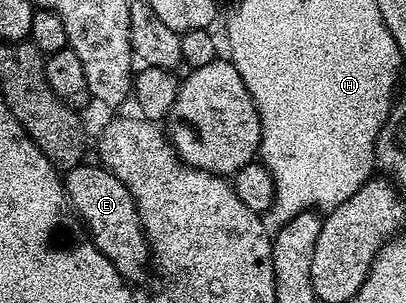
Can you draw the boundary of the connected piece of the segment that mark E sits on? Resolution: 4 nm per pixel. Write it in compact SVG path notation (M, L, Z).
M82 163L63 174L64 194L68 196L71 212L82 222L83 228L98 247L98 251L102 251L102 255L106 255L106 259L110 259L110 263L114 263L114 267L123 275L124 280L139 287L147 279L148 269L150 273L150 250L140 222L136 201L122 183L122 179L115 177L110 170L99 163L88 164Z

